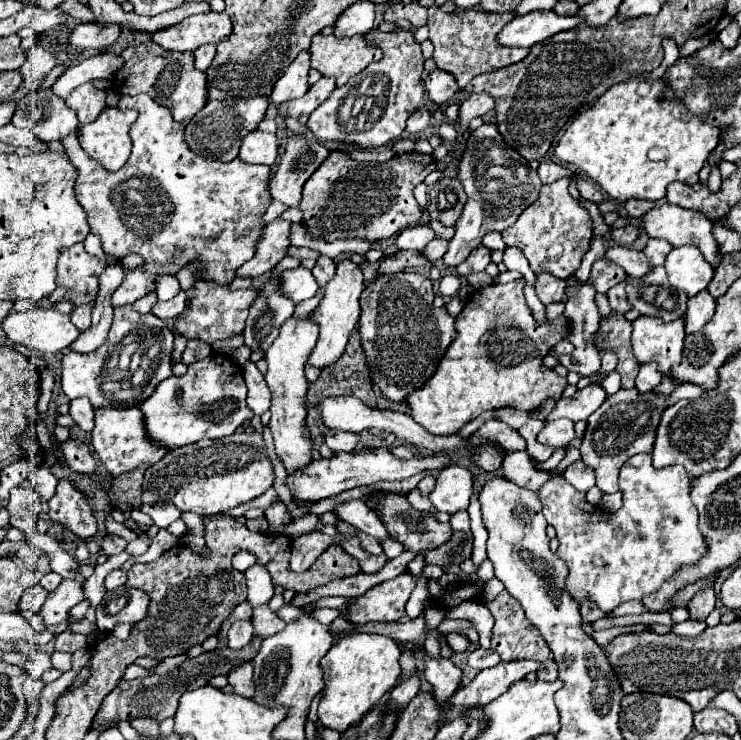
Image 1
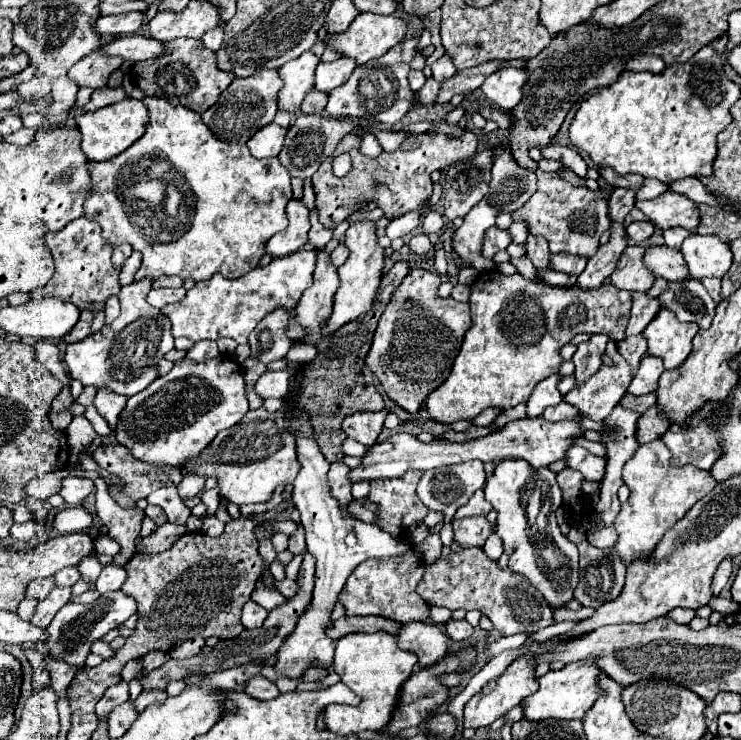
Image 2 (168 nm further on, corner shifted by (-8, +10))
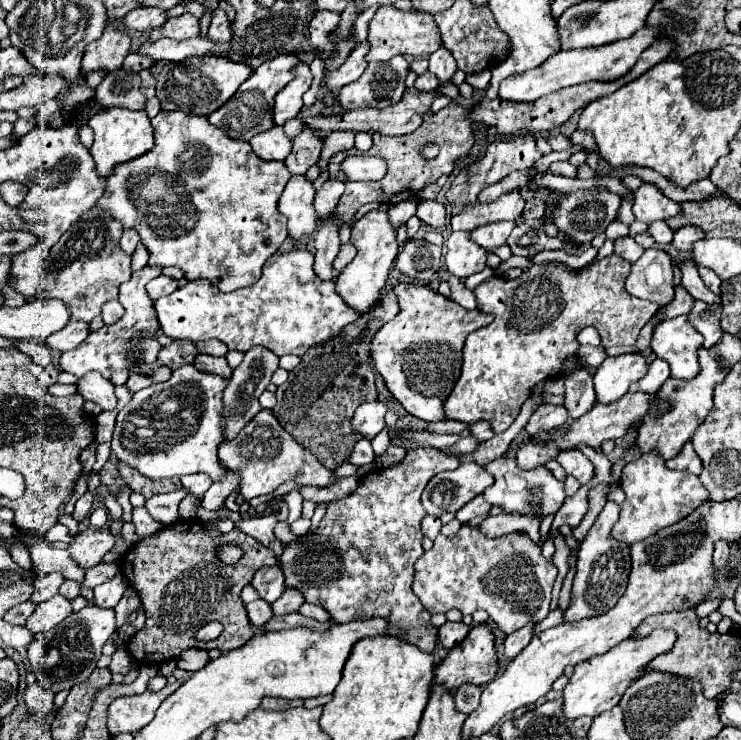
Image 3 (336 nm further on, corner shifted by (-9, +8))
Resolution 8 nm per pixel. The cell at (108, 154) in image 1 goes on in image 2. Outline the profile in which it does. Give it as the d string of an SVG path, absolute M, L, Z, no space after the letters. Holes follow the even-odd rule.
M124 98L122 102L104 106L96 112L80 114L76 118L76 126L82 134L82 152L90 162L102 162L124 152L128 146L132 146L136 140L144 136L146 124L148 124L148 110L144 102L132 100L132 98Z

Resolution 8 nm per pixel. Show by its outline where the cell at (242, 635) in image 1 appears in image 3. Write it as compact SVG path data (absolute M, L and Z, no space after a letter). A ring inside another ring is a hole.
M255 600L255 602L247 604L247 616L249 616L249 622L251 622L255 628L259 628L259 626L263 626L265 622L269 622L273 614L271 614L269 602L265 602L265 600Z

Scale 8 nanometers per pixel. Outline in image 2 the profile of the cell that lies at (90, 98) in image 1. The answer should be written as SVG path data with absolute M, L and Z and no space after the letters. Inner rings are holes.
M98 48L70 68L70 78L74 78L78 86L90 86L94 90L104 88L108 76L118 70L122 62L124 60L118 60L118 56L106 56L102 48Z

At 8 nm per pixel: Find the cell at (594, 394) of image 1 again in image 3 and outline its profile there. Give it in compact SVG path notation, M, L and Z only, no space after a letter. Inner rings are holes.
M637 352L605 358L595 372L595 392L599 404L613 404L627 394L629 386L647 372L645 358Z

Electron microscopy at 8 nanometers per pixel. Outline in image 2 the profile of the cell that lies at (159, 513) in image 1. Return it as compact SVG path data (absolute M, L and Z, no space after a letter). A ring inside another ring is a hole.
M186 474L184 480L178 484L178 494L180 496L196 496L202 488L204 488L204 482L206 482L206 476L198 476L198 474Z

